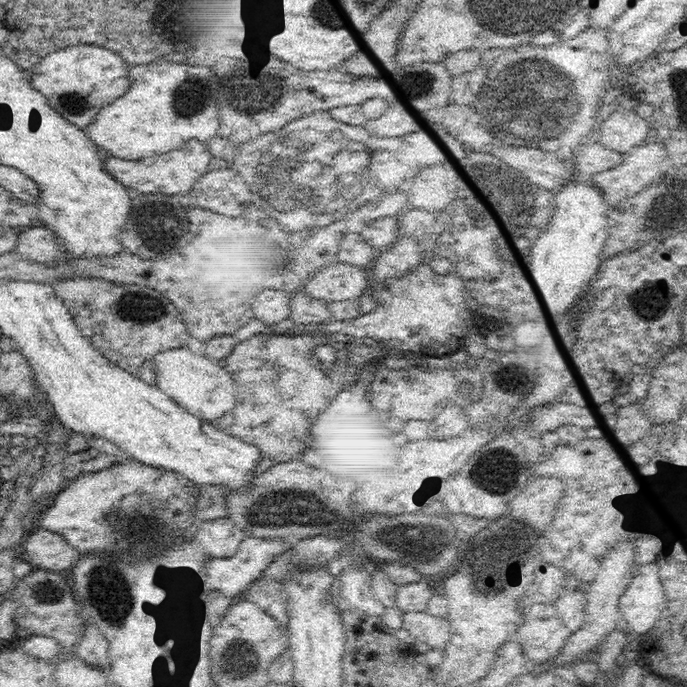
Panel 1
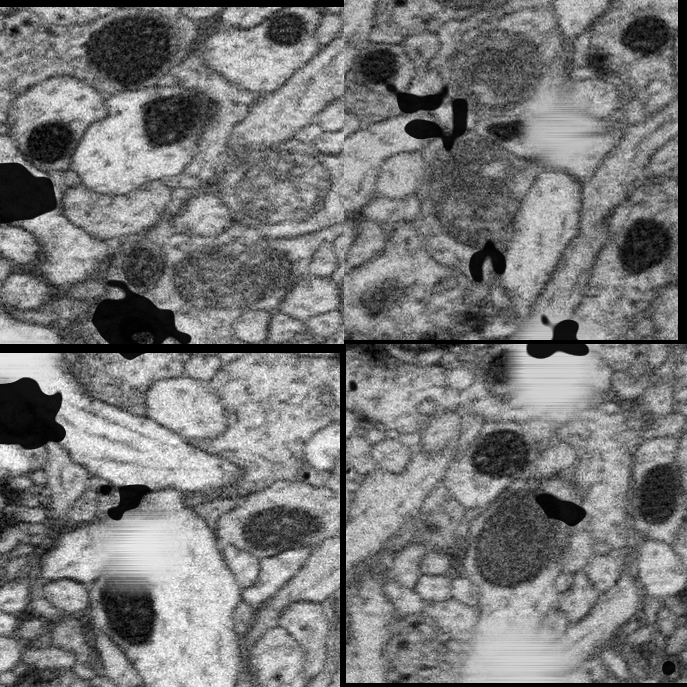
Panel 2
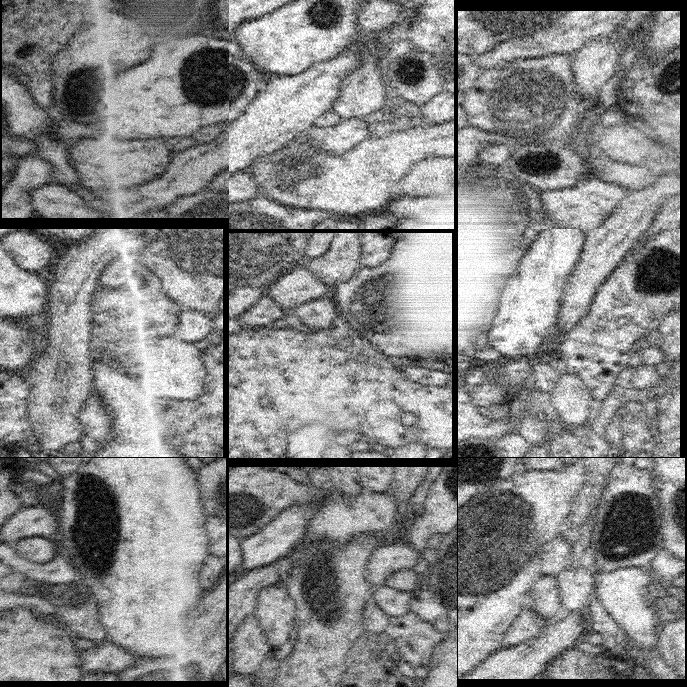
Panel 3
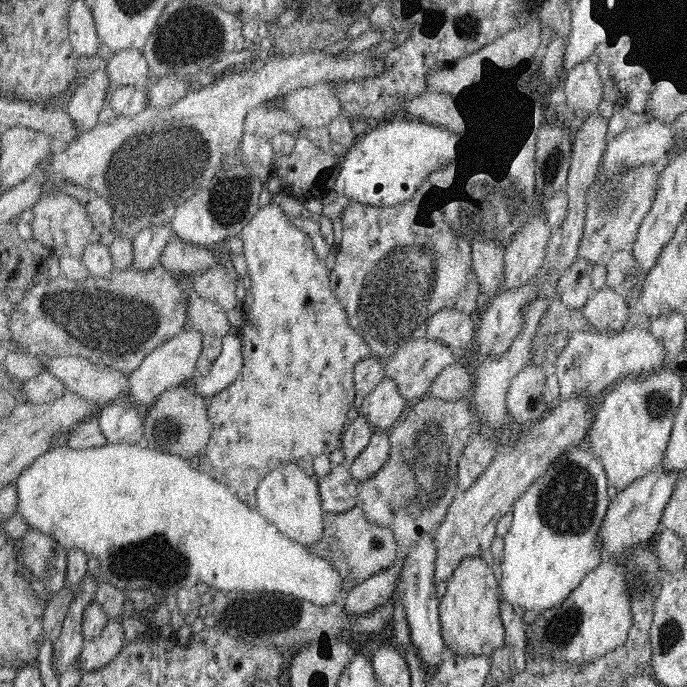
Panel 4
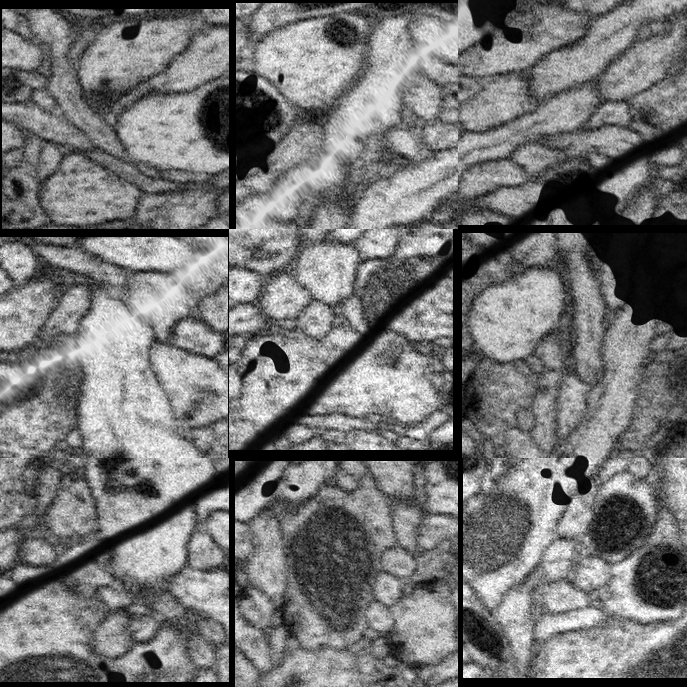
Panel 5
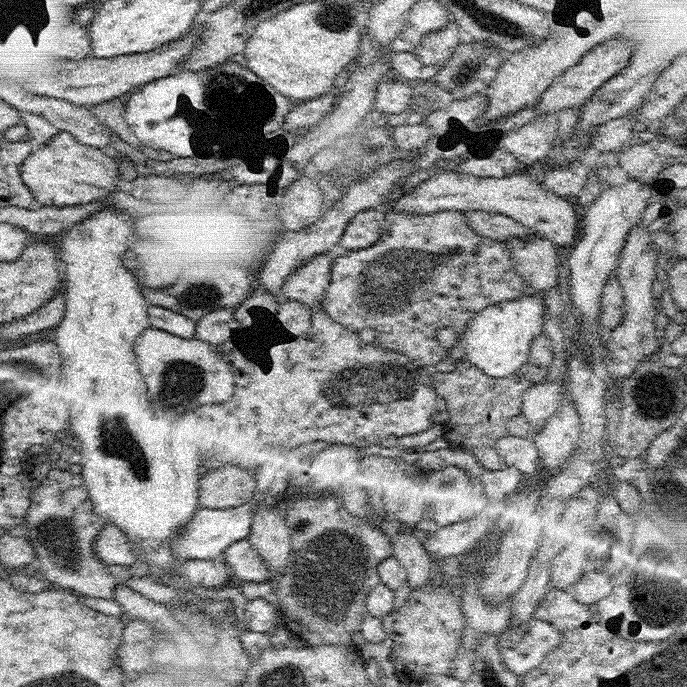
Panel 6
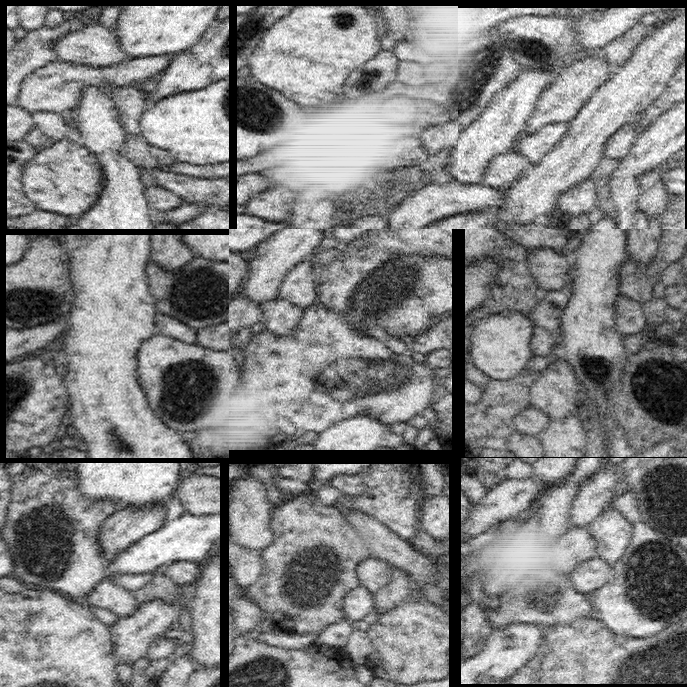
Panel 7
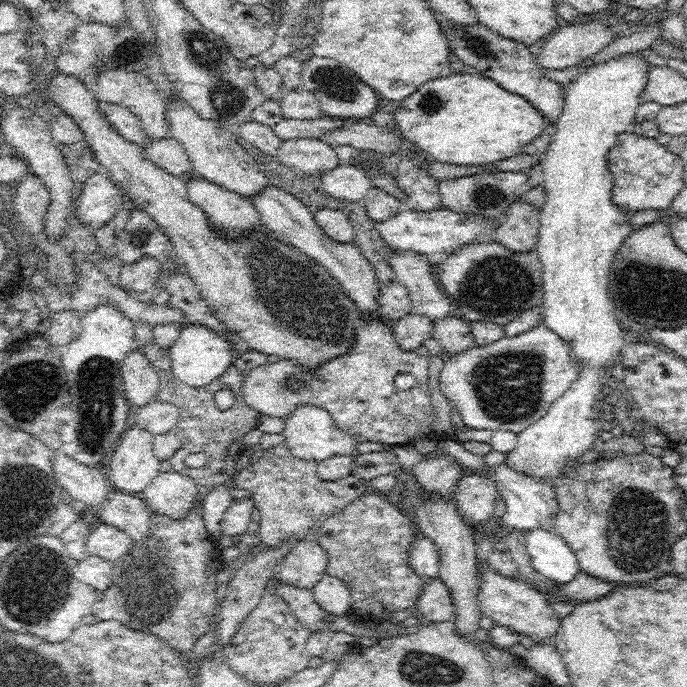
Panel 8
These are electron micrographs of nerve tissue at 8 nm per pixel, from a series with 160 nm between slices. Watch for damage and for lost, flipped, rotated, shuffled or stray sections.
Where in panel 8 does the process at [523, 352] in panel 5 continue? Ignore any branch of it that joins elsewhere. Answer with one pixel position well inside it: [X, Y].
[199, 356]

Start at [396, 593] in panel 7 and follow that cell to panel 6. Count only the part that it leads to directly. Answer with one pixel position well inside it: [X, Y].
[418, 563]

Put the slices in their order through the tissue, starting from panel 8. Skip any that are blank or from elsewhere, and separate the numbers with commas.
8, 7, 6, 5, 4, 3, 2, 1

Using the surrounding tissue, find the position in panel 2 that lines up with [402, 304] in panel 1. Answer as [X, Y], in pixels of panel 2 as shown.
[379, 300]

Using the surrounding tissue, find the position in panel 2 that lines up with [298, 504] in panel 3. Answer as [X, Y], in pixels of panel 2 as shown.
[315, 515]

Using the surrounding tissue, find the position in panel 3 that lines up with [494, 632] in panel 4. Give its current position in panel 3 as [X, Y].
[85, 145]

